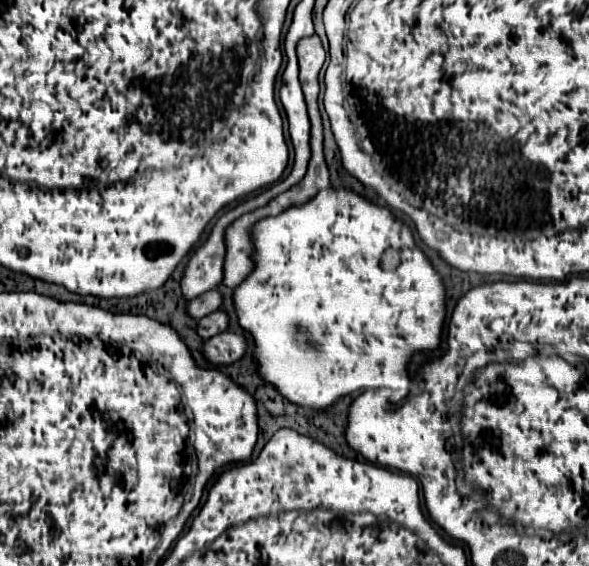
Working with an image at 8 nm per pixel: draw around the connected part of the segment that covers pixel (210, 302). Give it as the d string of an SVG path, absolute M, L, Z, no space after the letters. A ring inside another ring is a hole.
M208 291L208 293L202 293L198 297L194 297L188 305L188 313L194 317L194 319L202 319L206 317L208 313L220 309L222 305L222 293L220 291Z

